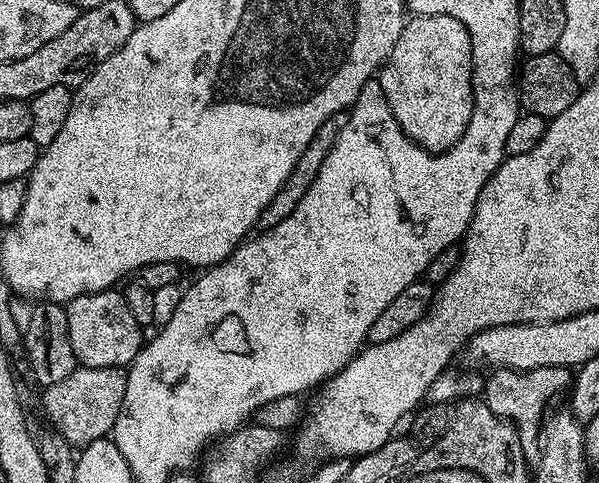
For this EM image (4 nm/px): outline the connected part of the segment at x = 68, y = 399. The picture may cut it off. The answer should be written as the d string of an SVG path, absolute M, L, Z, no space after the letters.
M76 366L65 381L57 381L57 385L46 388L43 395L43 411L46 422L50 423L57 434L63 435L65 441L82 449L98 439L108 438L115 430L115 422L121 413L121 405L125 401L125 385L127 372L121 367L84 367Z

